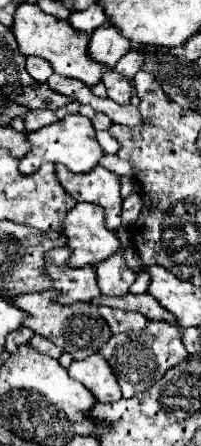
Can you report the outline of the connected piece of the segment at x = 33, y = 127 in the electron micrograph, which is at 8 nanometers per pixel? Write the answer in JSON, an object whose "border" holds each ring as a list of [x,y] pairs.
{"border":[[[33,109],[23,119],[25,119],[25,131],[37,131],[37,129],[57,121],[55,113],[49,109]]]}

